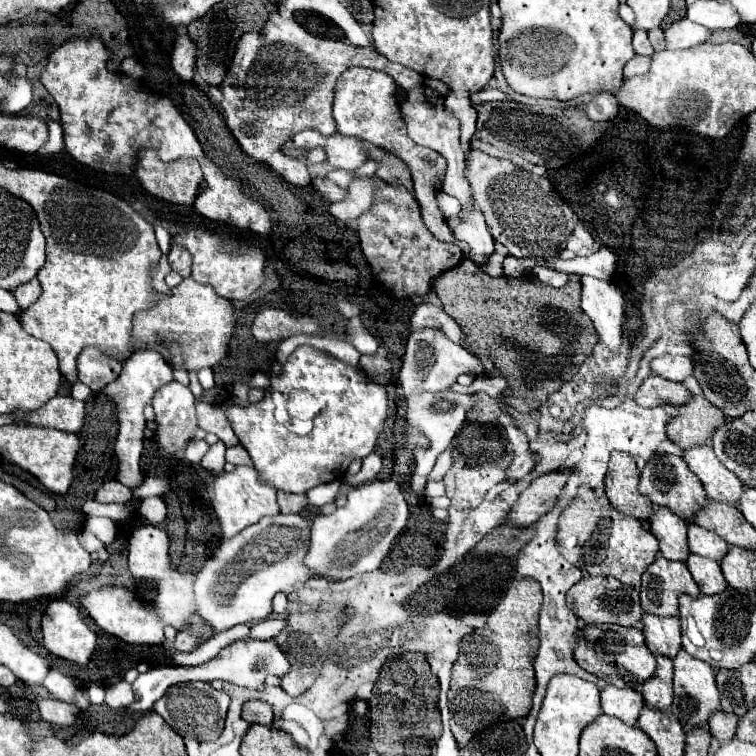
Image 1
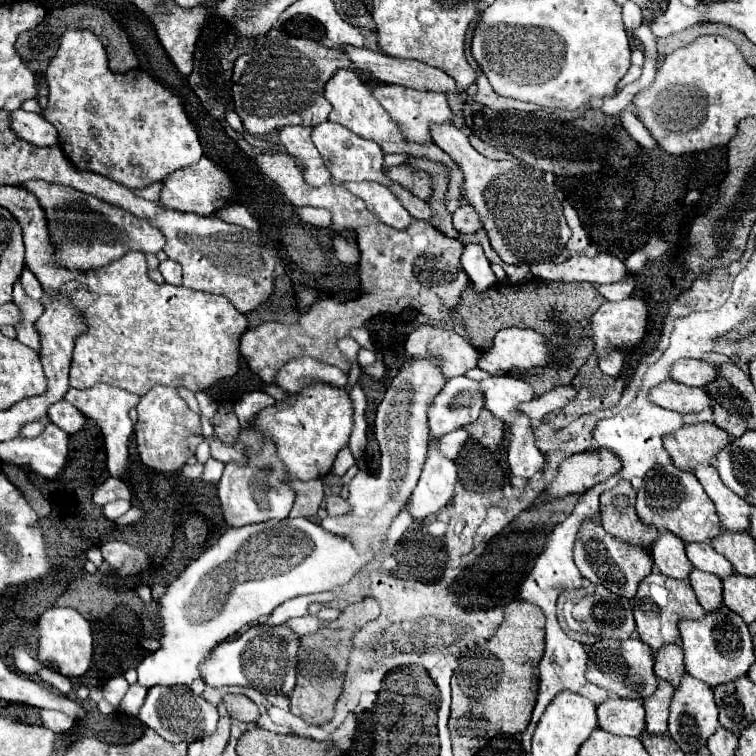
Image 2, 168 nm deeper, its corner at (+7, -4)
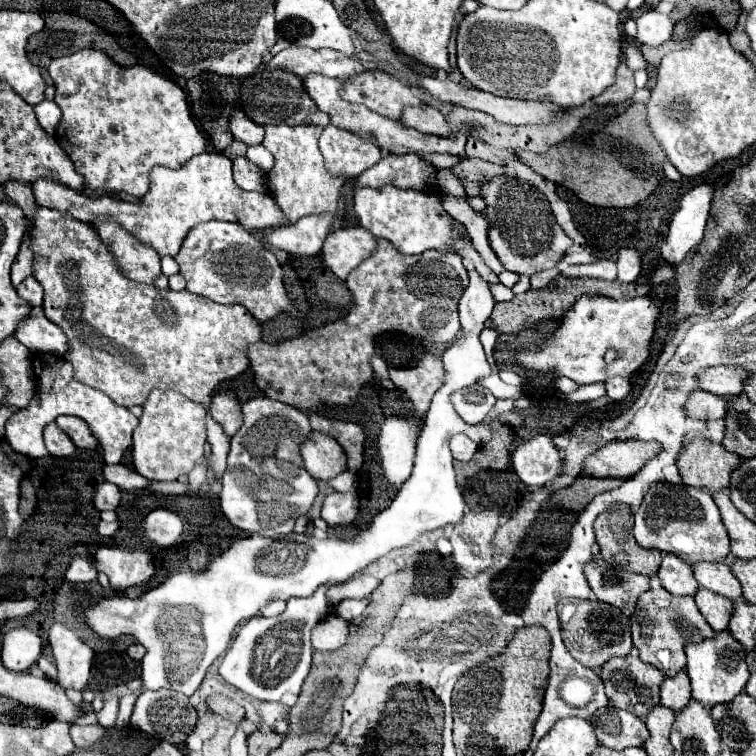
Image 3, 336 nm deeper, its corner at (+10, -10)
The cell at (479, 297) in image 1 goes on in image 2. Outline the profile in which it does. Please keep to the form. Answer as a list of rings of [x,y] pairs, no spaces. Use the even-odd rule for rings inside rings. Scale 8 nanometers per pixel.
[[[535,278],[531,282],[515,284],[511,288],[503,288],[503,284],[497,284],[483,294],[475,292],[475,288],[469,284],[463,290],[461,302],[455,312],[463,318],[467,334],[479,352],[487,352],[487,348],[491,348],[493,336],[507,326],[535,328],[537,332],[541,332],[551,342],[555,364],[547,368],[533,368],[531,372],[511,372],[515,378],[529,382],[535,388],[535,396],[541,396],[555,386],[569,386],[577,370],[589,360],[593,348],[591,340],[583,330],[587,328],[591,312],[595,312],[595,308],[599,308],[599,304],[603,302],[605,298],[589,282],[547,282]]]

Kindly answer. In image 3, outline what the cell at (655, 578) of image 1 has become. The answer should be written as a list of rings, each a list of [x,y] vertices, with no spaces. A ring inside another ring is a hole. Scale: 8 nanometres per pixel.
[[[650,588],[638,598],[630,626],[632,626],[632,642],[640,652],[640,660],[666,672],[666,676],[672,676],[678,670],[686,668],[684,646],[688,642],[700,642],[714,634],[714,630],[708,626],[708,622],[696,608],[692,596],[672,596],[664,588]],[[660,650],[668,652],[666,660],[658,658]]]

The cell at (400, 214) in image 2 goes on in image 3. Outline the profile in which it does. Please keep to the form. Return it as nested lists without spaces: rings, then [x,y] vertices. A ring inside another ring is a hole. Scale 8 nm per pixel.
[[[384,186],[384,188],[360,188],[354,194],[354,212],[356,218],[360,222],[362,228],[366,228],[368,232],[372,232],[376,238],[386,238],[390,240],[402,254],[422,254],[424,250],[430,248],[438,248],[438,250],[452,250],[450,242],[456,238],[466,238],[468,236],[460,236],[458,230],[452,228],[452,218],[448,214],[442,212],[442,204],[440,198],[436,194],[430,192],[416,192],[416,190],[400,190],[394,186]]]

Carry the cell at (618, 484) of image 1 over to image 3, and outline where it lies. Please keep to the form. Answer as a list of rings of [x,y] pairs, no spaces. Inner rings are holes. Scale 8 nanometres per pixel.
[[[612,504],[608,510],[604,510],[596,522],[594,522],[594,532],[596,532],[596,542],[600,546],[602,558],[612,564],[612,566],[622,566],[618,570],[628,570],[628,572],[638,572],[638,574],[648,574],[654,576],[654,572],[660,566],[660,552],[658,550],[644,550],[634,538],[632,538],[632,518],[626,514],[628,508],[622,504]]]

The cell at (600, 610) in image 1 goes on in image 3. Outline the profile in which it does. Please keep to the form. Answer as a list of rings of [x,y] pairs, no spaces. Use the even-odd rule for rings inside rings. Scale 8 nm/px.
[[[564,600],[558,604],[562,640],[568,652],[588,668],[600,668],[612,656],[626,656],[632,648],[630,620],[618,608],[600,600]]]

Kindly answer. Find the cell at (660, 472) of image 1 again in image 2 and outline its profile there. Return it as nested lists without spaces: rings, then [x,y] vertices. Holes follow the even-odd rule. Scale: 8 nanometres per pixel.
[[[673,464],[651,470],[643,478],[643,486],[637,492],[637,516],[643,520],[643,524],[649,524],[659,532],[671,532],[685,544],[709,542],[721,534],[721,520],[717,516],[715,504],[711,504],[695,474],[683,472]]]

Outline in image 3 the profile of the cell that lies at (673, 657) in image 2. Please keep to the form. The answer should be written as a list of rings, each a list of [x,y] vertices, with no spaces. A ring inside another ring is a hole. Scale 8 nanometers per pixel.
[[[684,670],[676,672],[672,678],[664,678],[660,684],[660,702],[674,712],[680,712],[690,700],[690,680]]]

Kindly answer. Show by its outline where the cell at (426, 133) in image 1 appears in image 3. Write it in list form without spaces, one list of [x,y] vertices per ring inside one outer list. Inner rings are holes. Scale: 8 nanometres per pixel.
[[[386,72],[358,74],[344,80],[342,96],[348,102],[364,104],[376,114],[386,118],[400,118],[408,106],[426,106],[414,92],[412,86]]]

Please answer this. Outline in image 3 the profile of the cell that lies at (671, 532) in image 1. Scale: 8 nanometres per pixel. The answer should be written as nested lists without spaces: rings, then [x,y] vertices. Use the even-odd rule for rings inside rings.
[[[662,554],[662,564],[656,574],[662,582],[662,586],[672,592],[674,596],[694,596],[698,582],[692,574],[692,566],[686,564],[682,558],[676,558],[676,554]]]

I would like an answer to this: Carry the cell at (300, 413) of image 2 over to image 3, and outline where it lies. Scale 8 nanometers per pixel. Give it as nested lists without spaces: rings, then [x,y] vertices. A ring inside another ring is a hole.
[[[312,430],[300,444],[304,468],[316,480],[328,480],[346,470],[346,454],[334,436]]]

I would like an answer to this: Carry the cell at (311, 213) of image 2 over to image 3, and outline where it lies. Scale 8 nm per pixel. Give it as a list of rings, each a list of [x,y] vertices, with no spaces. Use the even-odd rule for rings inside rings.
[[[206,152],[194,156],[180,170],[156,166],[156,174],[152,174],[150,182],[150,190],[146,196],[142,196],[142,204],[130,204],[124,200],[116,200],[112,196],[84,196],[68,186],[58,186],[58,182],[46,178],[36,180],[32,192],[38,206],[54,208],[90,226],[94,226],[96,218],[112,218],[142,244],[152,246],[160,256],[174,256],[180,250],[186,232],[200,222],[228,220],[238,222],[248,230],[290,224],[272,196],[260,192],[246,192],[236,186],[232,178],[232,162],[222,154]]]

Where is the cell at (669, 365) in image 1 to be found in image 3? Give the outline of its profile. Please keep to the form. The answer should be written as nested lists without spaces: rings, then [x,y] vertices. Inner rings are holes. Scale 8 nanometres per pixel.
[[[712,366],[696,376],[698,388],[712,392],[716,396],[736,396],[742,392],[742,382],[746,380],[742,366]]]

